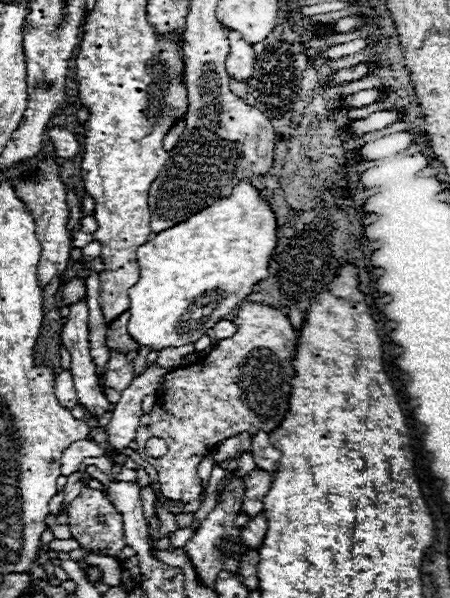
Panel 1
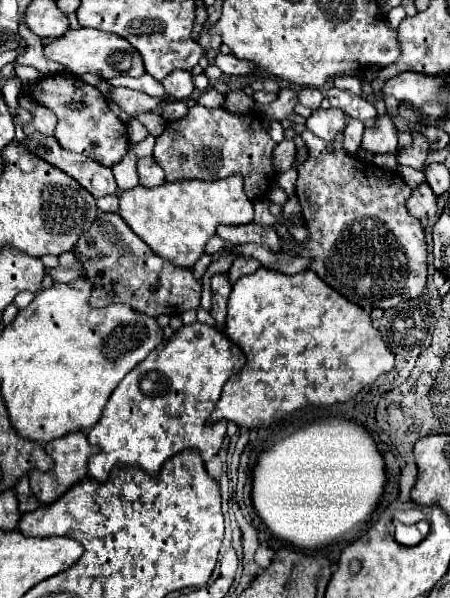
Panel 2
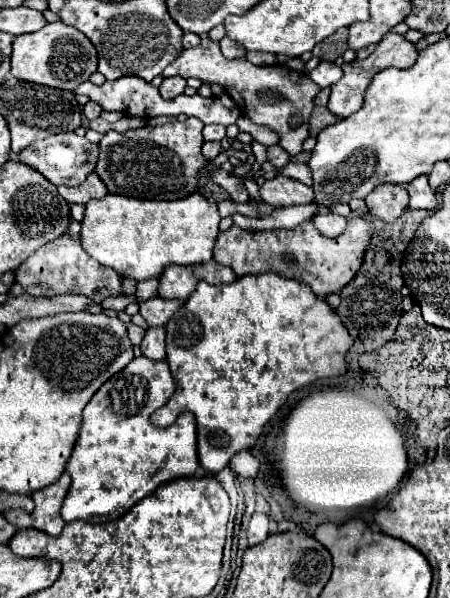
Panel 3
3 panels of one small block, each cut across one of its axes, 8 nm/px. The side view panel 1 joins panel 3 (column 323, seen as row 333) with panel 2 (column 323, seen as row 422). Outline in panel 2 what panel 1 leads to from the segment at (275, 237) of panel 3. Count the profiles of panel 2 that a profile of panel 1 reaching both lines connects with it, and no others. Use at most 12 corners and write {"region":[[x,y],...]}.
{"region":[[306,130],[310,270],[366,312],[428,278],[412,188]]}

